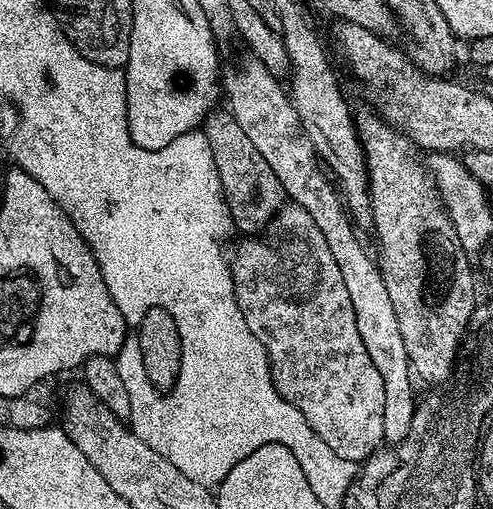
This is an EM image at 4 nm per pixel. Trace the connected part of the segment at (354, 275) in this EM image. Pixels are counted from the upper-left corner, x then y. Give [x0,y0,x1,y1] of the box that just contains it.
[223,58,418,446]

